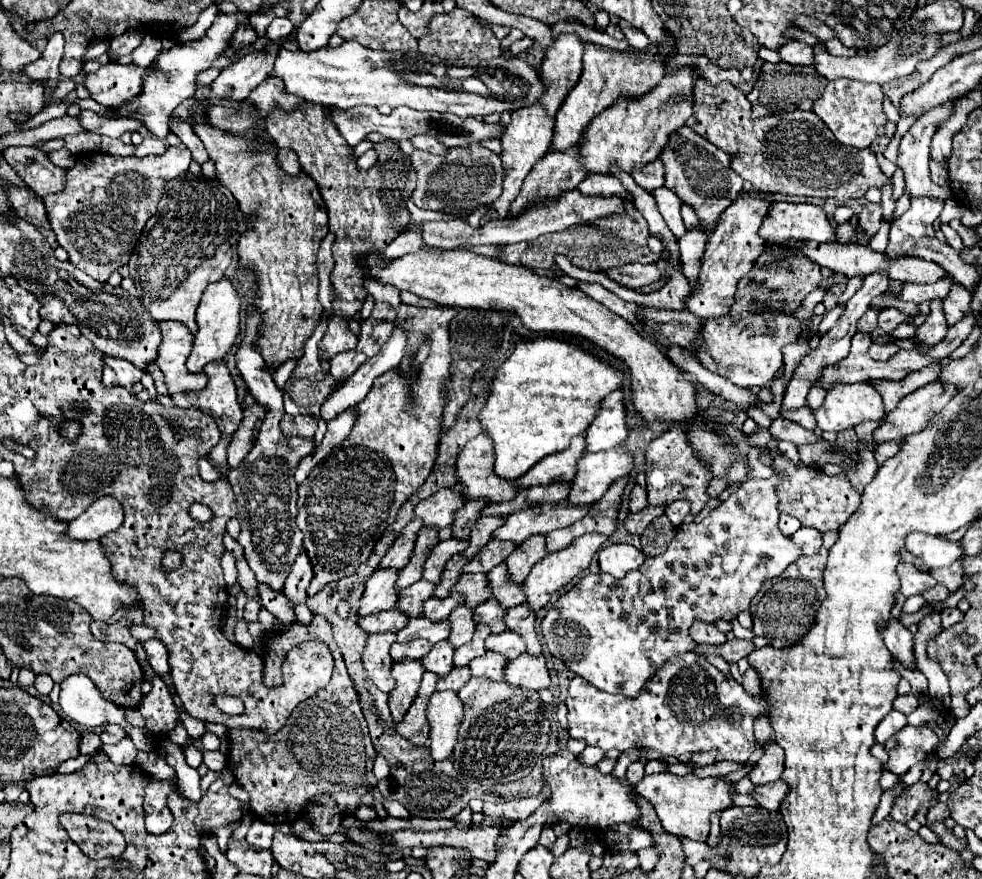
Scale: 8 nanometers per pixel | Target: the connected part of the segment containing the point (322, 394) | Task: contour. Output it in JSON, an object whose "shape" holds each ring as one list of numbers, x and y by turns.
{"shape":[[322,315,320,325,314,329,312,337,304,345,304,355,300,357,300,361,296,363,290,379,286,381,286,387,284,387,284,409,286,409,288,415,318,415,320,405,324,403,324,399,328,399,328,395,338,387,336,379,332,379,328,373,324,373,320,369,320,363,318,363,318,343,322,341,326,329,328,329,328,317]]}

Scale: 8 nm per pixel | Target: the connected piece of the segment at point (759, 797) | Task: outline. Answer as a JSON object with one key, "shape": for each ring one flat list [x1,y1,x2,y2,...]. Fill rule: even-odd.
{"shape":[[772,781,772,783,766,783,766,785,754,785,754,789,748,795,752,799,756,799,760,807,776,811,780,807,780,799,784,799,784,791,788,791,786,783]]}

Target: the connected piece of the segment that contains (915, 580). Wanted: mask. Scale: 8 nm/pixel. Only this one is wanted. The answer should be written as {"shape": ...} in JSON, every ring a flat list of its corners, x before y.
{"shape":[[900,563,896,567,896,575,900,575,900,591,906,597,920,595,924,589,936,585,936,579,928,571,916,569,912,563]]}

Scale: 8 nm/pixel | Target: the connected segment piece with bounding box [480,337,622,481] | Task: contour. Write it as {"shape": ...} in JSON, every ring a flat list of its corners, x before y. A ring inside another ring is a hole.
{"shape":[[538,337,518,343,514,353,496,369,480,423,494,441,494,471,508,481,522,477,542,457,564,451,574,435,586,431,600,399,618,389,622,373,602,365,580,347]]}

